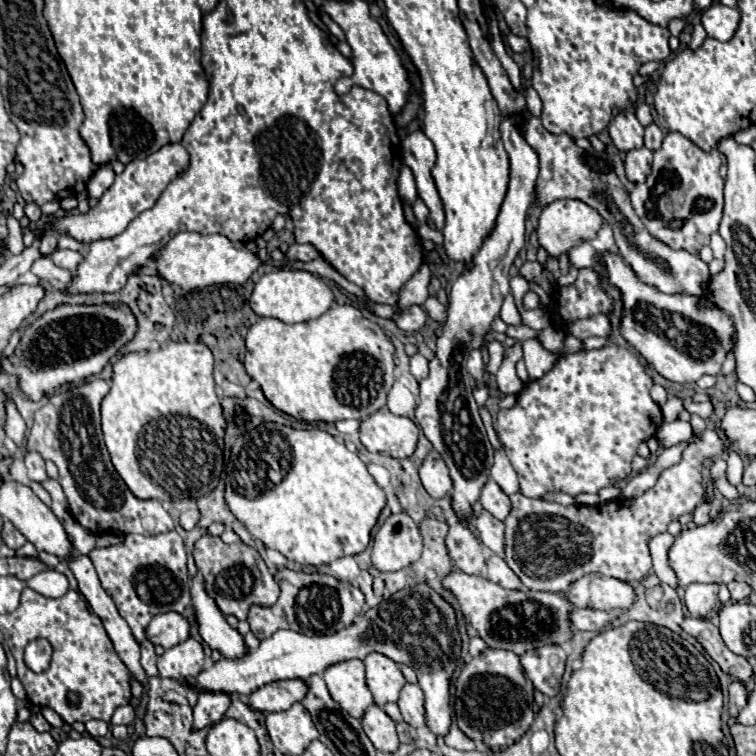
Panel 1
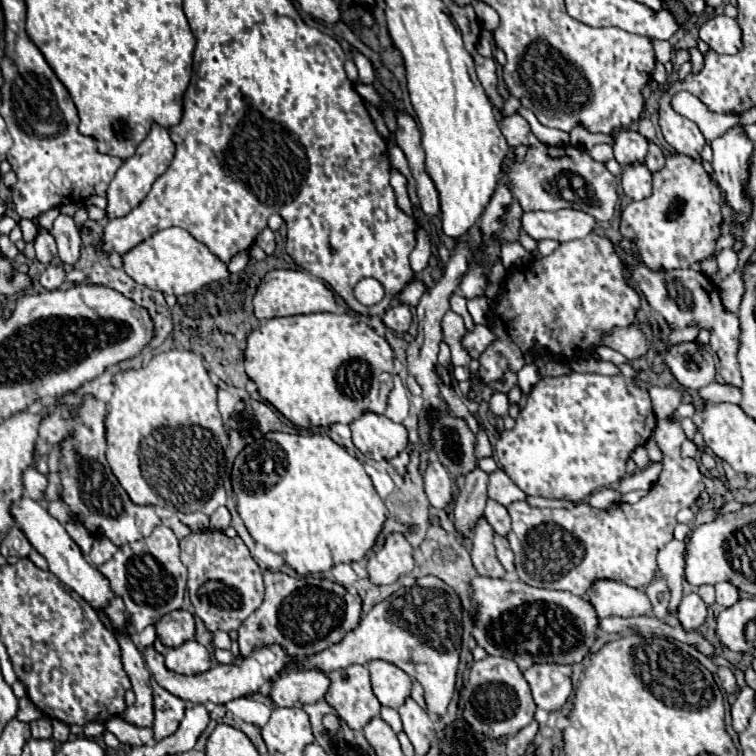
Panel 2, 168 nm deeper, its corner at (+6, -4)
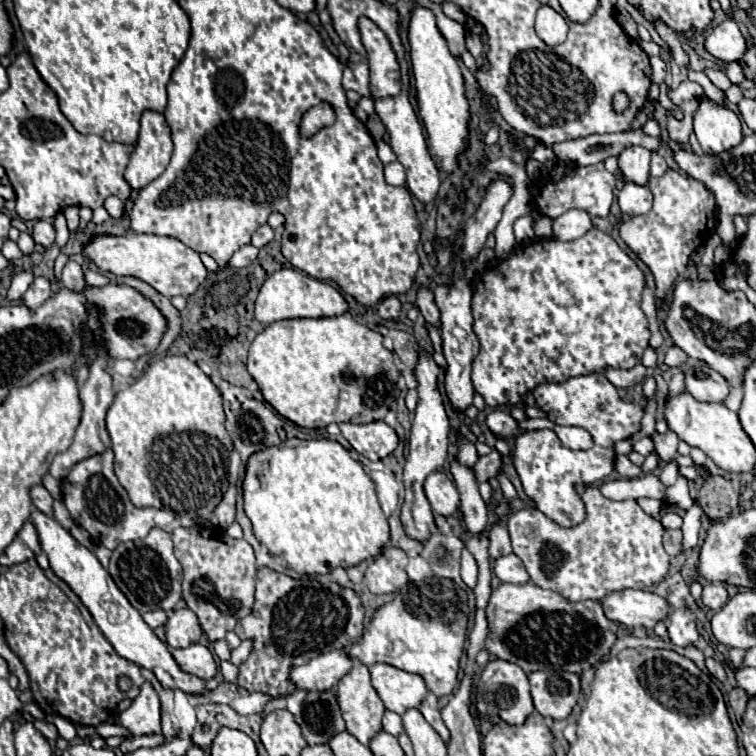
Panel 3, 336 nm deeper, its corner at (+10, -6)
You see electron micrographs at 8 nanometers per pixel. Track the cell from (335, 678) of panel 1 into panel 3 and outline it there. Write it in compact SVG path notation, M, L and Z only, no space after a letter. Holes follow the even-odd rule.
M356 664L338 684L338 704L346 722L346 730L368 744L382 730L386 706L372 686L370 672L364 664Z

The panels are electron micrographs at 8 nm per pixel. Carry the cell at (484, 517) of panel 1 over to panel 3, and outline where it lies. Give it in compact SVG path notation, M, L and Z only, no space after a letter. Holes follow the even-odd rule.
M516 554L494 560L494 574L502 582L512 582L512 584L526 584L530 580L526 568L522 566L522 560Z

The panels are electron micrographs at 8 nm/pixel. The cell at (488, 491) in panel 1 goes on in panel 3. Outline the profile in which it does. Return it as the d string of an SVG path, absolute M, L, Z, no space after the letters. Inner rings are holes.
M498 522L490 528L490 558L496 560L500 556L512 554L512 546L510 546L510 536L506 530L504 522Z

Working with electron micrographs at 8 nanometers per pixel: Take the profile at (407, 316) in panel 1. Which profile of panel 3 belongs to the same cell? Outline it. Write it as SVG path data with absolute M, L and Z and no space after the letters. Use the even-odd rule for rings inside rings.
M386 296L378 302L378 314L384 320L396 320L400 316L400 300L396 296Z

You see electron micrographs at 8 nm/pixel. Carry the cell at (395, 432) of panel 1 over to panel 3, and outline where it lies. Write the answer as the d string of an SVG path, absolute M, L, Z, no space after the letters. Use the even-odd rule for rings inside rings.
M370 422L370 424L340 424L338 426L342 436L350 442L350 446L370 458L386 458L396 446L398 446L398 436L396 432L386 424L386 422Z

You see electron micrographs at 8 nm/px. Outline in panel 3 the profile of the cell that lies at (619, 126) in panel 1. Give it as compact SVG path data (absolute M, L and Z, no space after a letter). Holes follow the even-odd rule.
M632 146L626 148L618 160L620 160L620 170L624 172L624 176L628 180L632 180L634 184L648 184L650 180L650 150L642 148L642 146Z

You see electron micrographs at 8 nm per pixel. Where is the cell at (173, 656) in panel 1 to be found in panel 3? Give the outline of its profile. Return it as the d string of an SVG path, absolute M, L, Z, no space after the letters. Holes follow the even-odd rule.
M190 644L188 648L178 648L172 652L174 660L180 664L180 668L188 674L194 674L202 680L210 680L216 676L218 672L218 666L216 666L216 660L212 656L212 652L202 646L202 644Z

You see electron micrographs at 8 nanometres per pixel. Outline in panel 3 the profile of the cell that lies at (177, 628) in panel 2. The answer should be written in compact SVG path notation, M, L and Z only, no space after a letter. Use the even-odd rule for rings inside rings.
M190 608L172 610L168 614L168 622L164 628L166 628L166 640L172 648L186 648L198 642L202 636L198 616Z

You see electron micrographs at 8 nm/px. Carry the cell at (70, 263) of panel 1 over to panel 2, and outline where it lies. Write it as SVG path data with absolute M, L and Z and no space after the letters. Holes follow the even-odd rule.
M50 264L44 268L42 276L40 276L40 286L46 290L54 290L56 286L60 286L66 278L66 272L60 264Z

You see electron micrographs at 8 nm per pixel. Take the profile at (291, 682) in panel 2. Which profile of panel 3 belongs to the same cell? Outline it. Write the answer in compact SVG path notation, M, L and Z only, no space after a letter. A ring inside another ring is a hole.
M332 650L294 668L290 678L298 690L330 690L352 670L354 664L356 660L346 650Z

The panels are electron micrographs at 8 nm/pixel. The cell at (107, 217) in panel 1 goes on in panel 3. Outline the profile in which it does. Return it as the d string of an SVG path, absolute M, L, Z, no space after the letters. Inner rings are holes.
M144 110L136 150L130 156L130 164L126 168L124 178L130 182L134 190L140 190L166 170L170 156L172 156L172 136L164 114Z

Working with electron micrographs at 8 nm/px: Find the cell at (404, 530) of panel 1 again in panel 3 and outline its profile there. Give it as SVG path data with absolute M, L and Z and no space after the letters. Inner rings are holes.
M386 548L376 556L364 574L364 584L372 594L392 594L408 584L408 556L400 548Z

